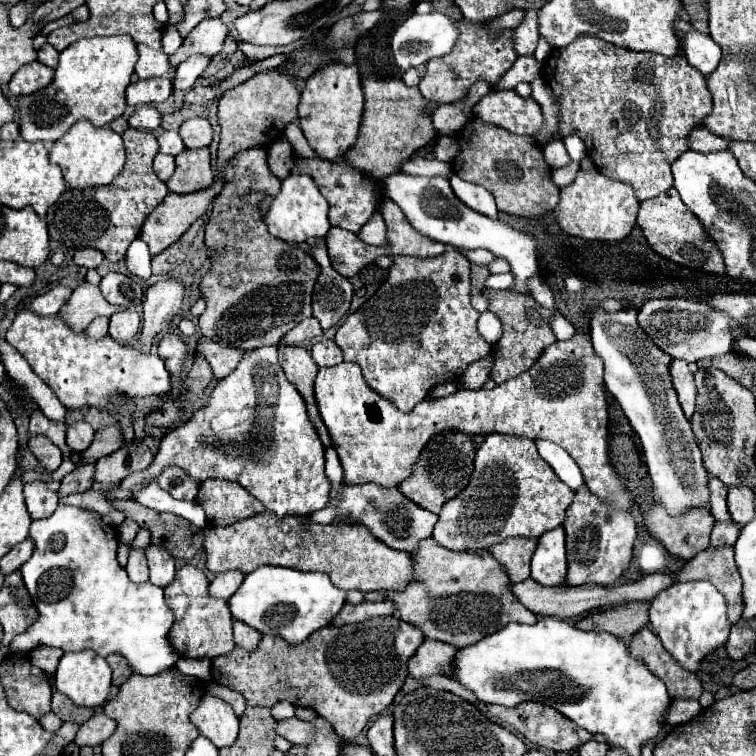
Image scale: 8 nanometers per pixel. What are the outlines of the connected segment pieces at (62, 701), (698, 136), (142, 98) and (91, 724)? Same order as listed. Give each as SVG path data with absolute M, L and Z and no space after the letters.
M55 692L53 694L53 706L51 710L61 718L63 722L81 722L81 706L75 706L67 696Z
M699 128L691 132L691 150L695 152L717 152L717 150L729 150L729 142L707 128Z
M169 74L159 76L159 78L137 80L137 82L129 84L129 88L127 88L127 104L143 106L143 104L165 102L169 98L169 86L171 86Z
M103 712L93 714L85 724L81 724L74 743L77 746L97 746L103 744L117 728L117 722L105 716Z

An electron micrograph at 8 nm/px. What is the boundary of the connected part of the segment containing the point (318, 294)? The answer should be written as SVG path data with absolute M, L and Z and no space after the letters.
M325 242L313 246L311 254L321 266L321 274L315 282L313 292L313 316L319 320L321 328L327 330L347 314L353 298L353 286L347 278L343 278L339 272L333 270Z

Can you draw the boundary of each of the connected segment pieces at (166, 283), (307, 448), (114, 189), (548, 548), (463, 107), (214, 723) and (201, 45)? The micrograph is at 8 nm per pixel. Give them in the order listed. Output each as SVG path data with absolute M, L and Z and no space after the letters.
M165 278L147 290L143 302L143 326L139 332L139 350L151 352L155 336L169 328L171 318L179 312L183 300L183 284L175 278Z
M277 346L251 350L227 378L219 380L205 408L197 410L185 424L169 430L163 436L159 452L155 454L149 470L130 474L119 486L105 492L105 496L111 494L111 498L131 500L134 491L149 482L155 482L161 470L167 466L185 470L195 482L203 482L207 478L235 480L279 518L291 514L309 516L319 508L325 508L329 502L327 494L331 490L331 484L325 476L325 448L307 416L305 400L289 384L283 368L277 362Z
M129 128L123 132L123 142L125 142L125 166L117 174L117 178L107 184L107 186L97 186L97 188L85 188L85 190L73 190L69 188L57 202L51 206L47 212L47 226L49 226L49 236L57 242L61 242L67 248L97 248L103 252L103 256L111 262L119 262L125 258L129 244L139 236L139 230L145 222L145 218L163 202L167 196L167 186L153 174L153 158L157 156L157 138L151 132L145 130L135 130Z
M563 526L543 534L531 558L531 578L543 586L563 586L567 574Z
M475 82L475 86L469 90L467 98L463 98L457 104L441 104L435 112L433 112L433 126L437 130L439 136L455 136L459 134L459 130L463 130L463 126L467 124L467 120L471 118L471 108L483 98L483 94L487 94L491 88L485 82Z
M211 694L201 698L197 710L191 714L191 722L217 748L231 746L239 734L239 718L235 716L233 708Z
M219 18L199 22L191 30L191 34L183 40L181 48L169 58L169 68L177 70L177 66L181 62L185 62L193 54L201 54L201 56L213 58L221 50L225 38L227 38L227 26Z

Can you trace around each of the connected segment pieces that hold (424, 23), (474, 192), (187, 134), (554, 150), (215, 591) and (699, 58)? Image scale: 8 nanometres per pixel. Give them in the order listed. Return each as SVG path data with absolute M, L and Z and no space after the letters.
M429 12L429 14L411 14L393 34L391 38L391 52L397 60L397 66L401 70L409 70L421 64L427 64L433 56L443 56L449 54L449 50L457 42L457 26L447 18L445 14L439 12Z
M453 174L449 180L451 180L453 192L457 194L457 198L463 204L467 204L471 210L475 210L479 214L487 214L489 218L495 218L497 220L495 200L493 200L493 196L485 188L475 186L475 184L469 184L469 182L461 180L457 174Z
M191 118L185 120L179 128L179 136L185 144L185 148L205 148L211 144L213 138L213 128L207 122L207 118Z
M561 140L549 142L549 144L543 148L543 152L545 152L545 161L552 169L554 169L554 167L563 167L571 161Z
M229 570L229 572L221 572L221 574L217 574L213 580L211 580L211 584L209 584L209 594L213 596L213 598L221 598L221 600L229 600L237 590L239 590L239 586L241 586L241 582L243 582L243 574L241 572L237 572L237 570Z
M701 32L685 34L683 52L691 66L695 66L703 76L709 76L721 62L721 48Z

